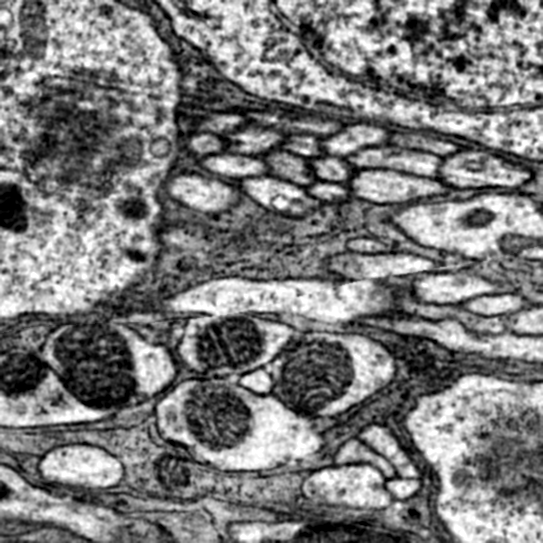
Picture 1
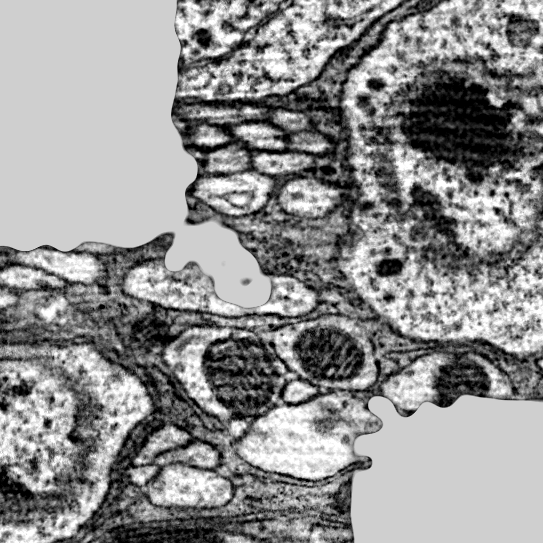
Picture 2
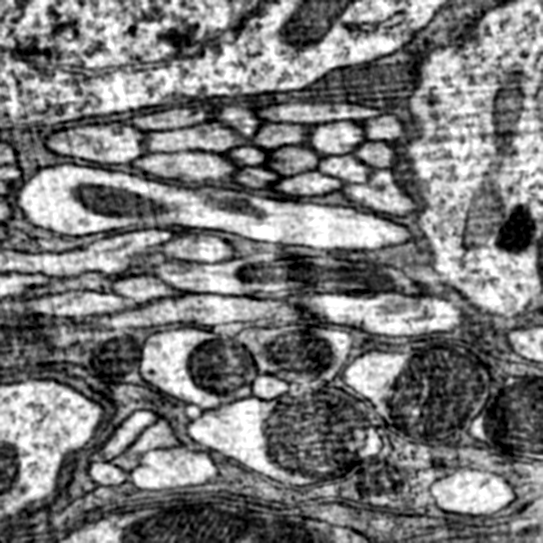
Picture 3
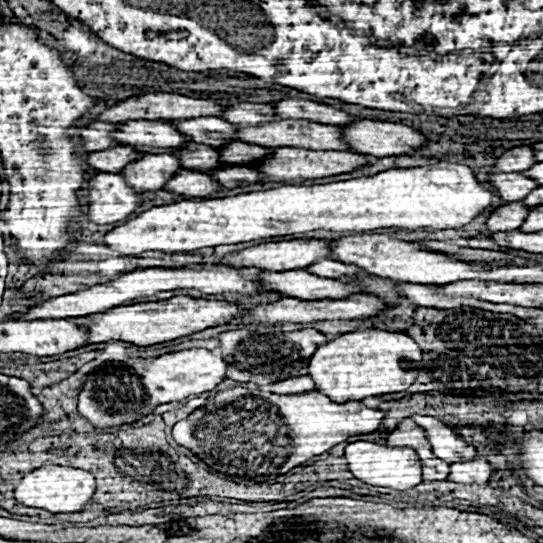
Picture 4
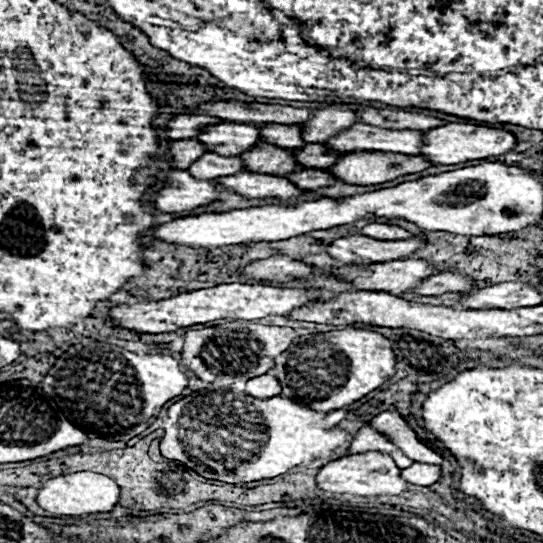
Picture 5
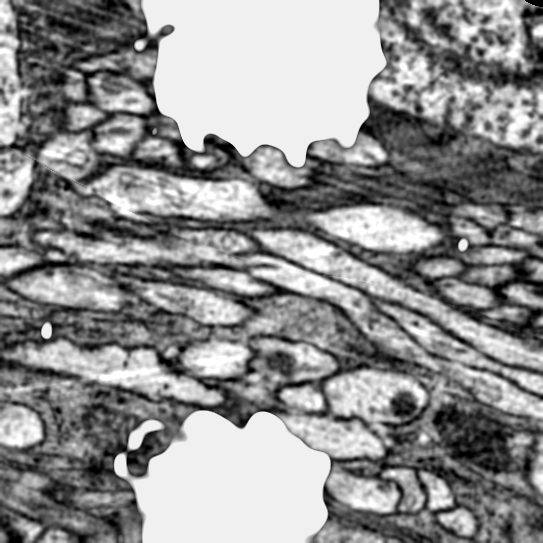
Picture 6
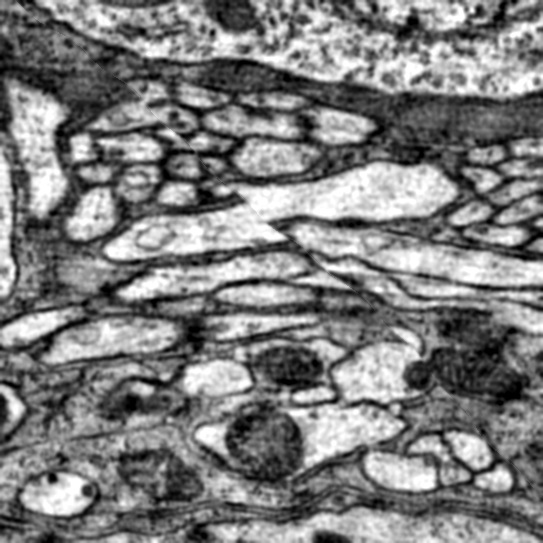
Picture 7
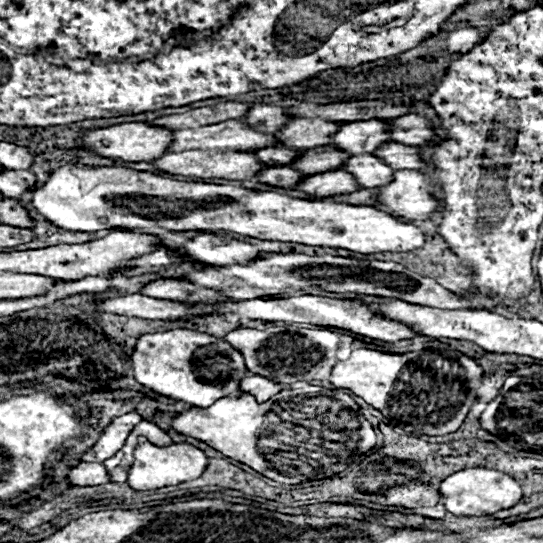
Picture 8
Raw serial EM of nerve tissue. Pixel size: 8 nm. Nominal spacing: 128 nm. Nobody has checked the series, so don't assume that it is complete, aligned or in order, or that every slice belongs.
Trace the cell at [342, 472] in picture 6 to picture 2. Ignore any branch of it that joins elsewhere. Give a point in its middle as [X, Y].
[181, 486]

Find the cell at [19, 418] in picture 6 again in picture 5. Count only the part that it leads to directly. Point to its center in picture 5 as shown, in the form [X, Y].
[79, 493]

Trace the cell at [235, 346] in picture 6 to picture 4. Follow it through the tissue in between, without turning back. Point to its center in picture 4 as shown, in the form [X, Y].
[121, 393]

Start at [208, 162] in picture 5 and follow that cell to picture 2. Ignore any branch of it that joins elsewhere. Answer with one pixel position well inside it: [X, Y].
[292, 163]

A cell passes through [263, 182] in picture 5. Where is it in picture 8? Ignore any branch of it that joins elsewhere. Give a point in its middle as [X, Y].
[338, 183]

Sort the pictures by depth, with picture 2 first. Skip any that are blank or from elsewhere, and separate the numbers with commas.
2, 1, 5, 3, 8, 4, 7, 6

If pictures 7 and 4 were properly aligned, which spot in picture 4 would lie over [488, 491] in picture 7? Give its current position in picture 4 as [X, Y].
[478, 482]

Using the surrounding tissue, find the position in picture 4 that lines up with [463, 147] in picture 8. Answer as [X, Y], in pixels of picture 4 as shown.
[79, 147]

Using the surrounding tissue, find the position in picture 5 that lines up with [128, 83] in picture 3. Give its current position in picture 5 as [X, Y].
[414, 83]

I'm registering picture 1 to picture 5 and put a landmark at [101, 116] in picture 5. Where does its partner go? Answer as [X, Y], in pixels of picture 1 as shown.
[104, 100]

